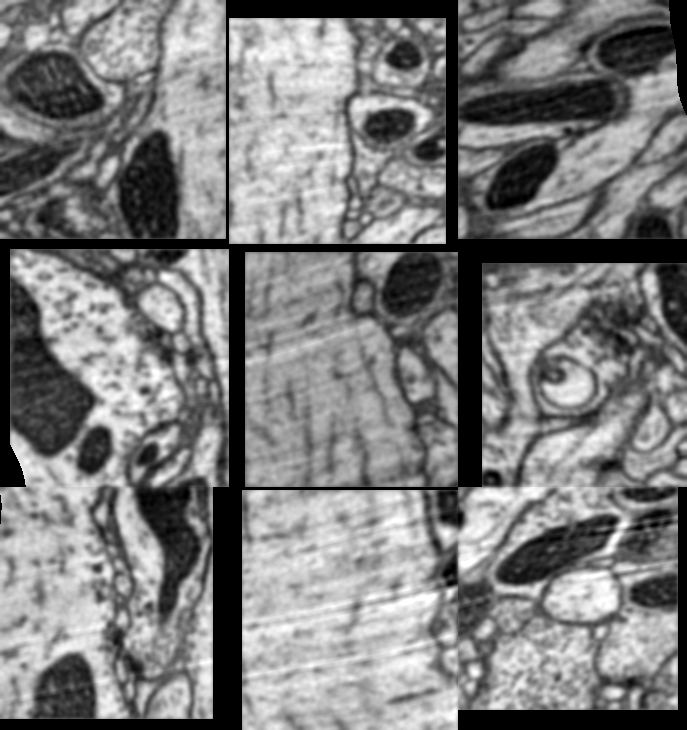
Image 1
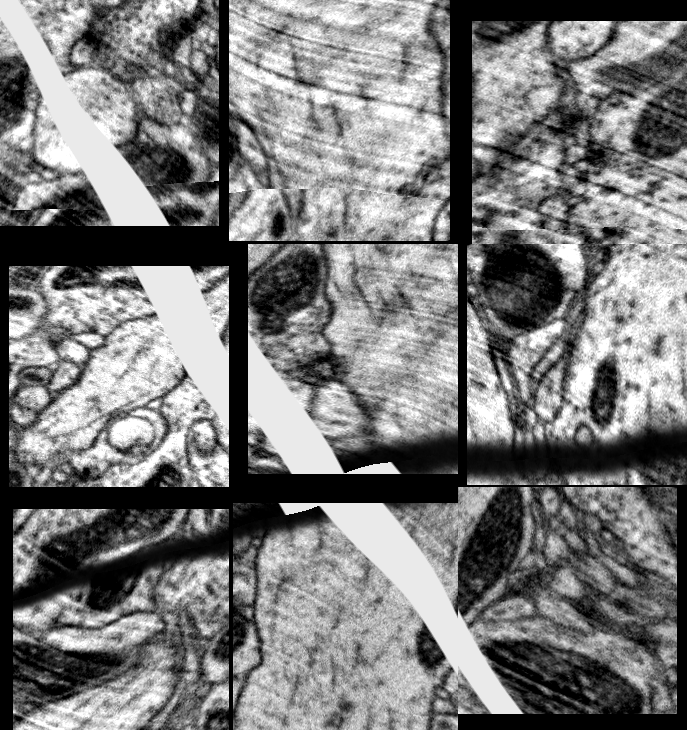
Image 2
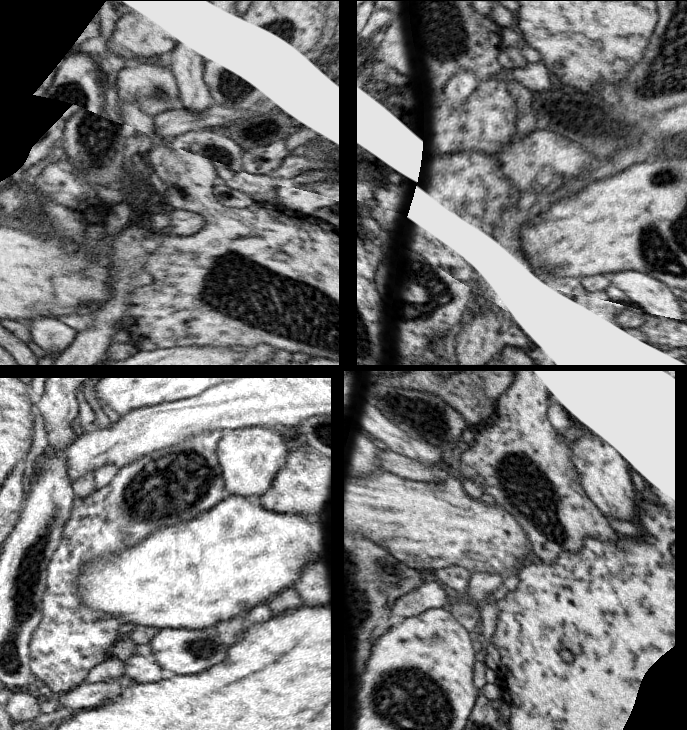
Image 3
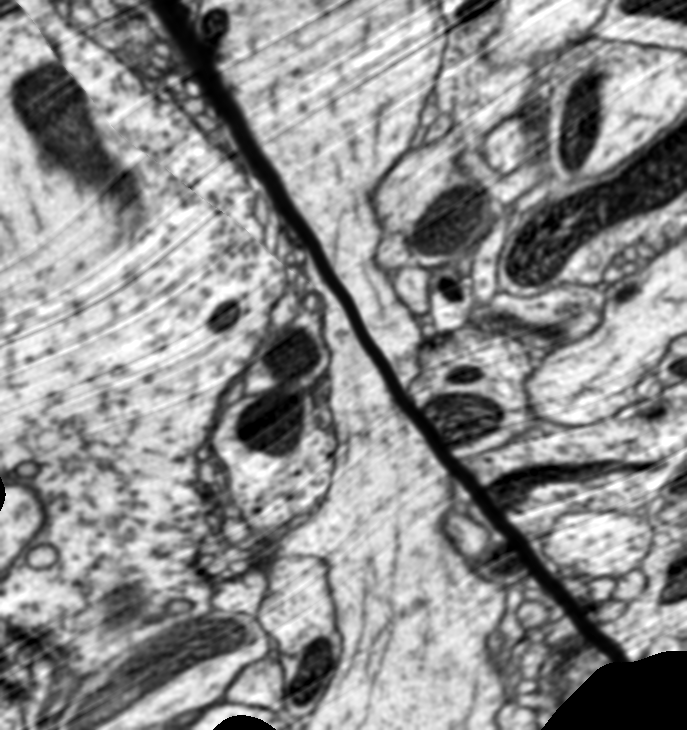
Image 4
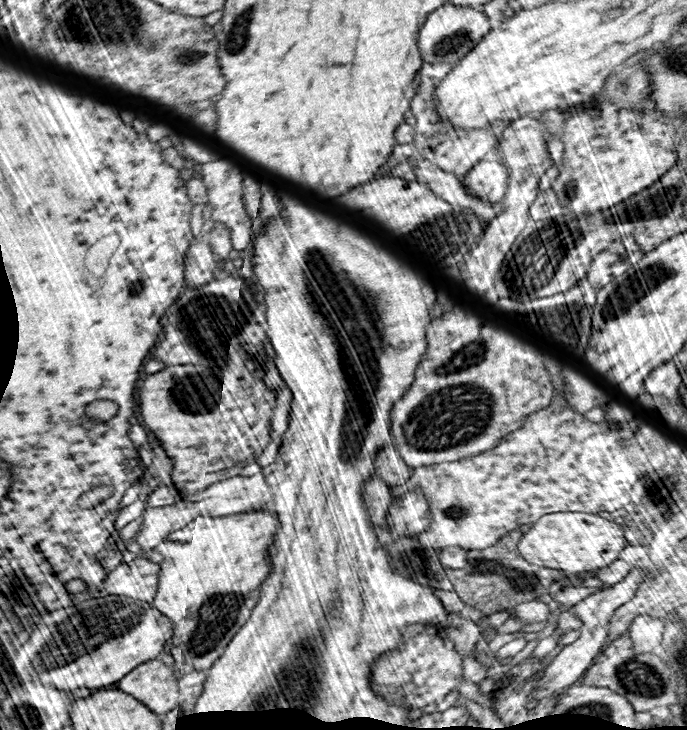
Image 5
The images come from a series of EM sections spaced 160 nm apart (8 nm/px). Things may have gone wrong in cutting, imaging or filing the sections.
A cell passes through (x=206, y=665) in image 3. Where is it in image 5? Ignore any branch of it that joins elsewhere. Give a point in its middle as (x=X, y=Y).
(x=449, y=31)

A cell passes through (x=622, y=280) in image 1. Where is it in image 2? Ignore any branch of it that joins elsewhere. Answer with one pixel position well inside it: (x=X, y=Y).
(x=282, y=309)

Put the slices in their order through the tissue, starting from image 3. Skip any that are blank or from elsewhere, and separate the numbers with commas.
3, 5, 4, 2, 1

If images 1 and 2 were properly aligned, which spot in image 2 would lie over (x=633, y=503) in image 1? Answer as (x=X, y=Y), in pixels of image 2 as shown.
(x=46, y=295)

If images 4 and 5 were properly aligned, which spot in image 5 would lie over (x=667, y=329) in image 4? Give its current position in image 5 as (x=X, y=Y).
(x=650, y=346)

